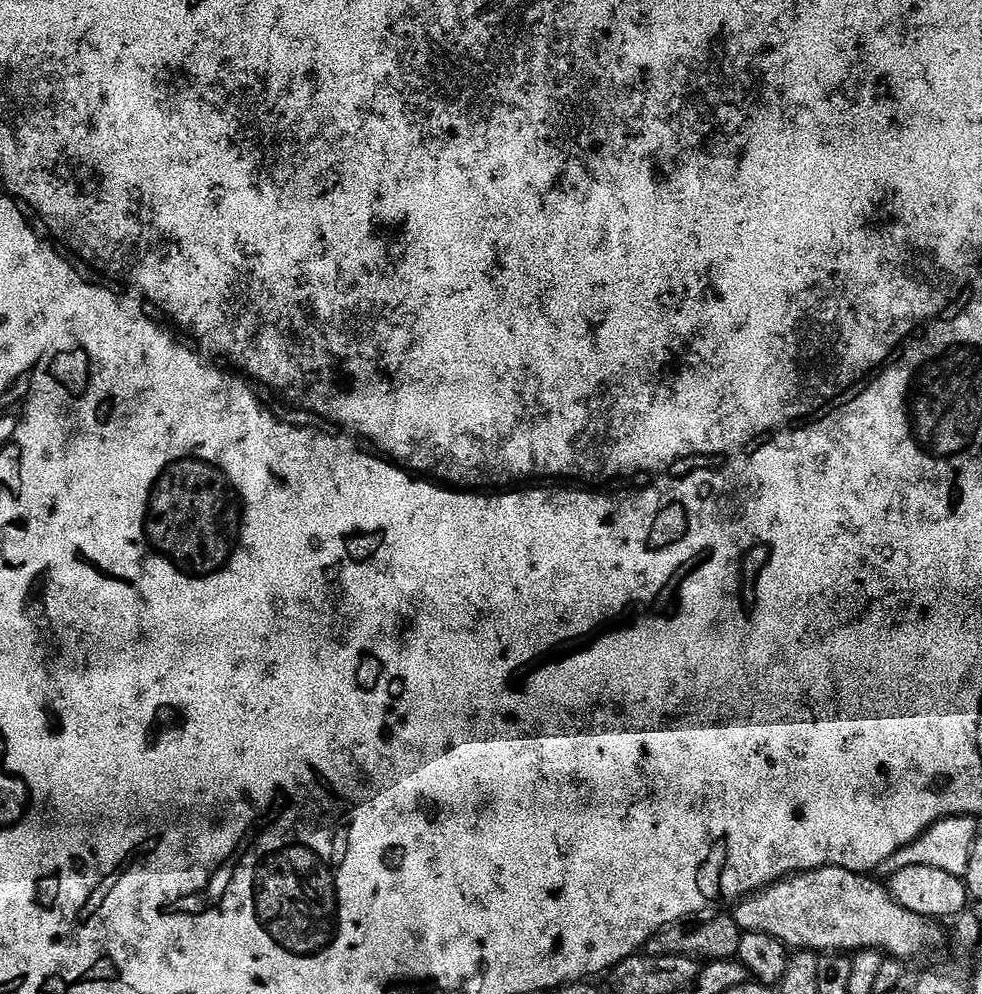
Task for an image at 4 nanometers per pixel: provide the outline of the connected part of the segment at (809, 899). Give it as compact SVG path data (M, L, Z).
M829 866L826 868L813 868L807 872L789 875L783 880L777 880L776 883L768 885L767 888L752 893L751 896L745 896L735 905L734 915L736 917L736 925L744 932L765 932L774 938L778 938L781 942L788 945L792 950L811 950L817 954L855 954L866 948L875 948L881 953L887 954L892 958L905 958L904 956L916 956L919 952L924 952L927 948L932 948L935 944L940 944L944 940L944 932L939 928L935 919L922 916L918 913L903 908L892 896L891 892L886 890L885 885L879 884L876 880L871 880L871 875L861 874L859 872L851 872L849 868L838 868Z

